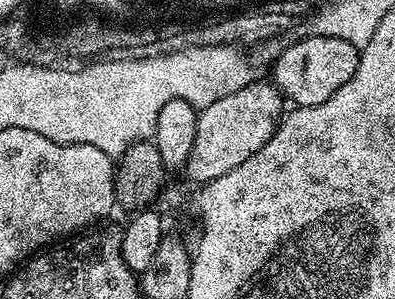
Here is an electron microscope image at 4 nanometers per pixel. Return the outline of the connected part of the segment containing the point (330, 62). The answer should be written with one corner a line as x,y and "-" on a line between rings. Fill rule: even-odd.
306,36
293,42
275,61
273,84
295,107
313,107
325,103
325,99
337,95
337,91
341,91
341,87
353,79
359,66
361,50
353,47
353,43
332,37

